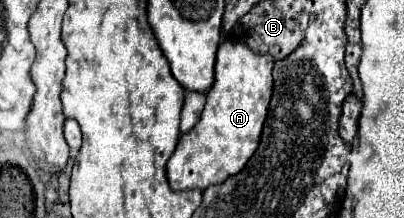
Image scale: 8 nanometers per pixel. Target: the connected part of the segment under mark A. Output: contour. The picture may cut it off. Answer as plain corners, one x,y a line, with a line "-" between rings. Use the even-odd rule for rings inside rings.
224,41
218,51
216,51
216,81
212,89
208,91
204,111
200,115
200,121
190,133
184,133
176,145
174,155
170,157
166,165
168,173
168,183
174,191
184,191
184,189
206,189
210,185
220,185
228,177
240,173
248,159
254,155
258,143
260,143
260,133
262,125
268,113
268,103
272,95
272,65
274,59
270,55
256,55
250,51
248,45
234,43
234,41

